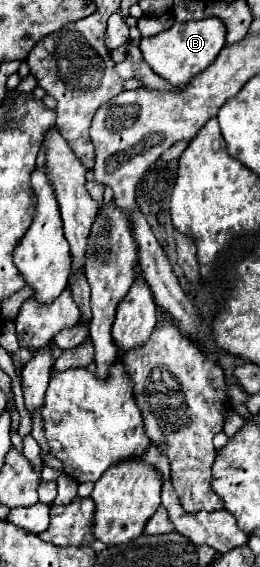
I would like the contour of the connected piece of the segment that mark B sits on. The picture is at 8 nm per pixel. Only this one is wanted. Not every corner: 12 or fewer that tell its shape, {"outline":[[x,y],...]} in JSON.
{"outline":[[215,16],[139,42],[151,70],[185,86],[225,46]]}

